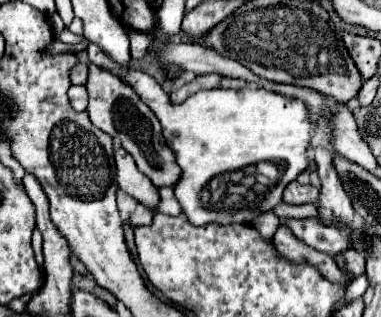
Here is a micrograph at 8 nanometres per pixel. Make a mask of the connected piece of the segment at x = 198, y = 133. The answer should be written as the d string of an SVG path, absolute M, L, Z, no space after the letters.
M90 45L88 57L94 65L118 73L124 81L128 81L138 93L140 99L150 105L156 113L168 147L174 151L176 161L182 169L180 181L172 187L174 195L182 207L182 213L192 221L192 225L206 225L206 223L230 223L224 213L214 213L204 209L200 203L200 191L208 185L208 181L220 173L244 169L258 161L276 161L284 163L280 183L270 189L270 203L280 203L284 187L294 181L306 167L306 147L310 145L310 129L312 121L302 101L290 101L284 95L264 91L256 83L249 83L244 89L212 89L200 91L188 97L180 105L172 105L168 93L146 73L134 69L118 69L98 45Z

